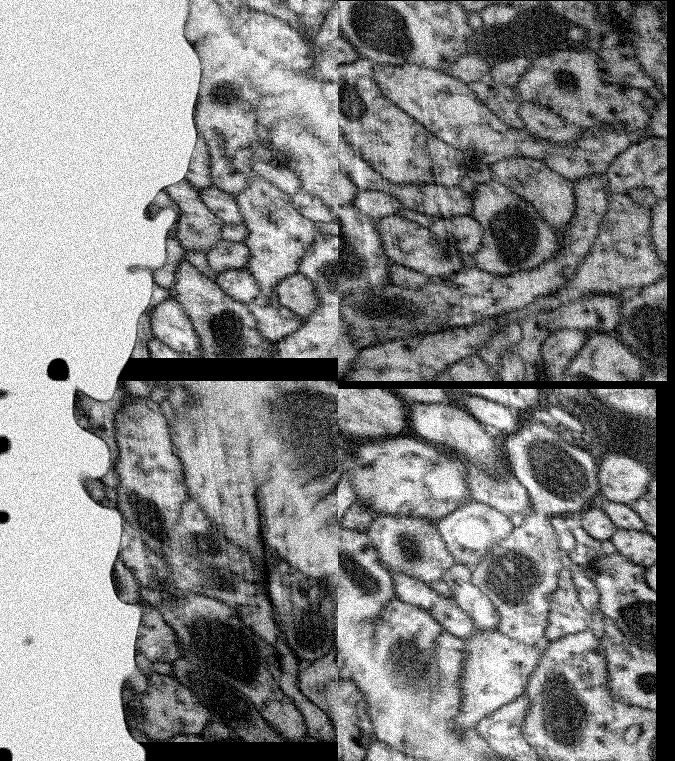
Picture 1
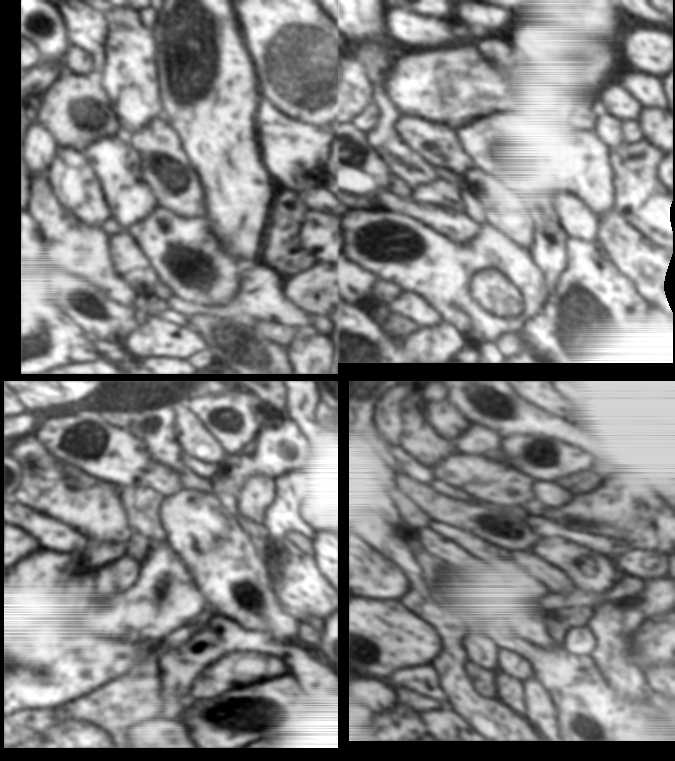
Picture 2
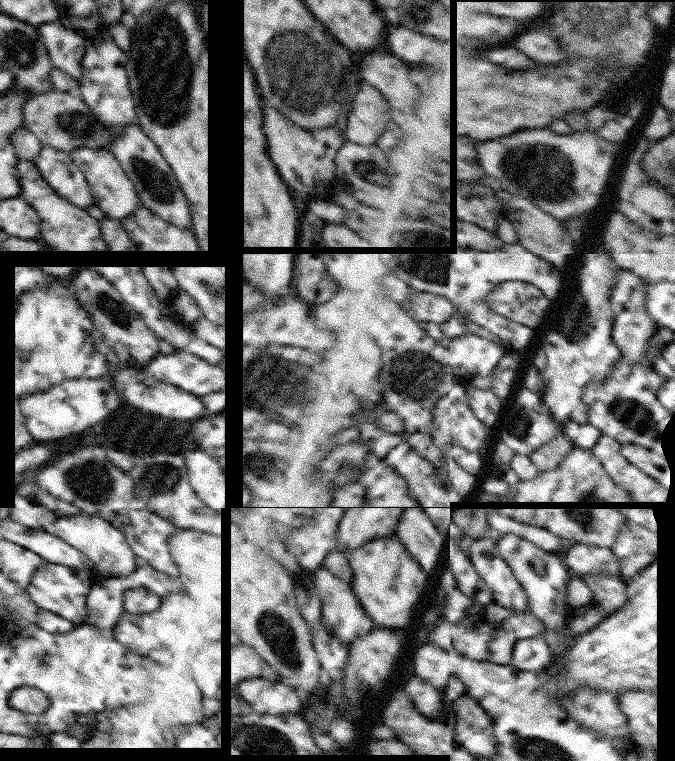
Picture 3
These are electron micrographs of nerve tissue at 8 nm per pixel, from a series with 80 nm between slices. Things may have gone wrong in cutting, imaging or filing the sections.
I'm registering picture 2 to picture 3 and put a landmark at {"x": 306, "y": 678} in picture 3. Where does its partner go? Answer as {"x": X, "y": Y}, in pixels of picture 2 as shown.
{"x": 290, "y": 641}

